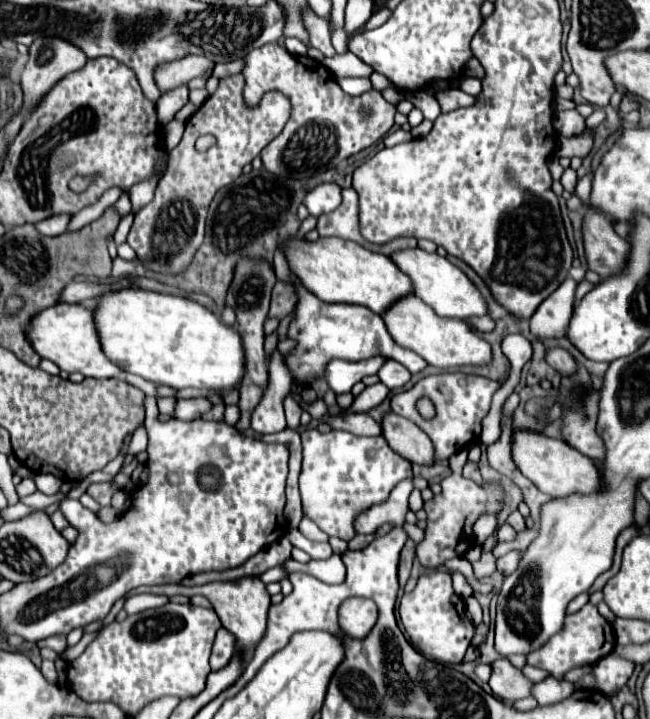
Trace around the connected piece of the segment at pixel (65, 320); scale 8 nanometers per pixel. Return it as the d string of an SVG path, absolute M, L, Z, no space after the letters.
M56 303L54 307L48 307L42 313L30 317L26 325L26 339L40 355L40 359L50 359L66 373L82 373L84 377L94 377L94 379L108 379L122 375L122 369L110 363L102 353L102 349L98 347L98 335L94 329L92 311L82 305Z

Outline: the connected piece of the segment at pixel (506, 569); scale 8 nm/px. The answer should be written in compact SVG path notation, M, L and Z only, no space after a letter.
M510 551L506 553L504 557L500 557L496 563L498 563L498 571L502 571L504 575L510 575L510 571L514 571L518 567L518 561L520 561L520 551Z

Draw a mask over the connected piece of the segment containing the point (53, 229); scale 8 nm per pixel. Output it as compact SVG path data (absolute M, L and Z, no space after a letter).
M60 213L60 215L54 215L54 217L48 217L44 221L38 221L36 223L36 229L40 233L46 233L46 235L60 235L68 229L68 223L70 223L72 215L66 215L66 213Z

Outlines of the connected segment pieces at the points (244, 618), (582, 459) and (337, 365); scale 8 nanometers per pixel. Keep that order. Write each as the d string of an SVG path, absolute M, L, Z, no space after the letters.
M242 577L236 581L212 581L200 587L186 587L180 584L165 584L154 587L154 593L171 597L173 595L185 595L192 597L194 595L204 595L214 611L218 613L222 625L236 635L236 649L246 653L252 651L258 641L262 639L266 631L266 613L270 607L270 595L266 591L266 585L260 581L260 577Z
M518 429L512 435L512 461L542 493L550 497L566 497L570 493L598 491L602 481L596 465L562 439L550 439L530 429Z
M370 357L364 361L356 361L356 363L346 363L342 359L334 359L328 363L326 367L326 381L332 387L334 393L350 393L350 389L362 381L362 377L366 375L376 375L380 371L380 367L386 363L386 357Z

